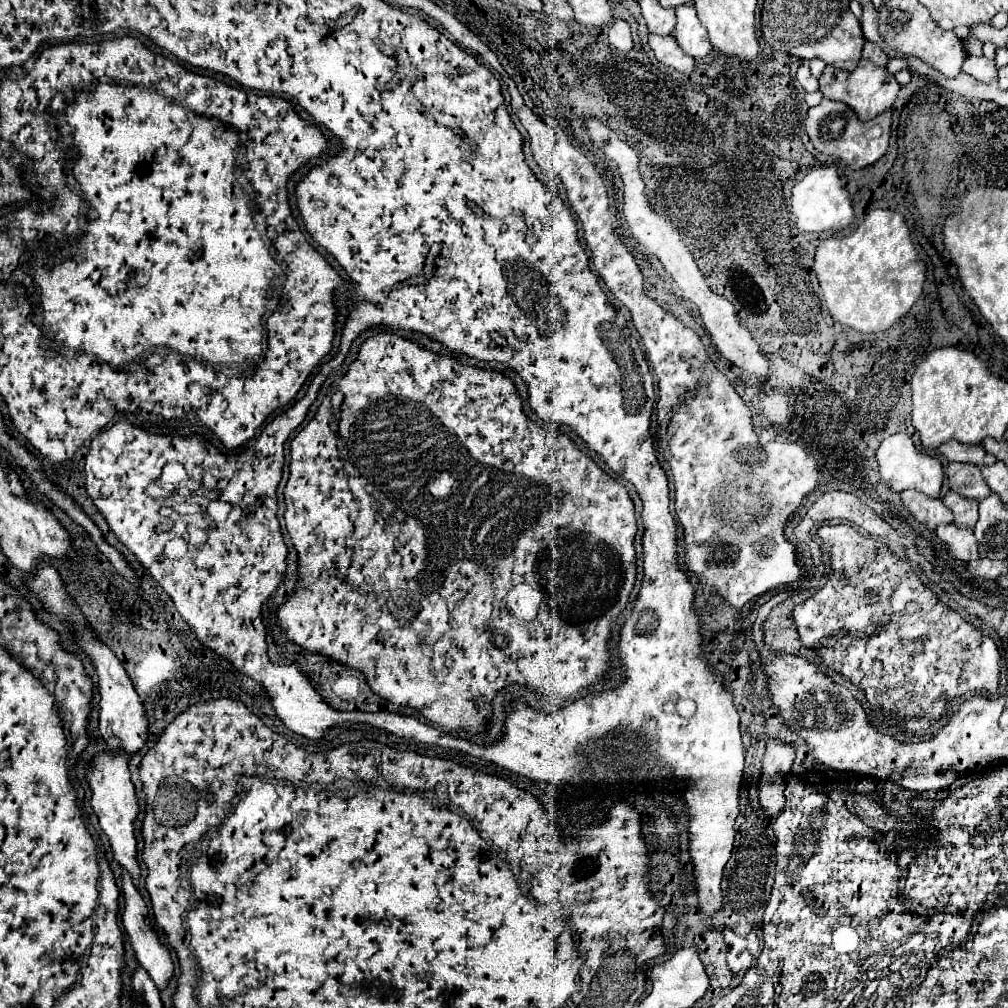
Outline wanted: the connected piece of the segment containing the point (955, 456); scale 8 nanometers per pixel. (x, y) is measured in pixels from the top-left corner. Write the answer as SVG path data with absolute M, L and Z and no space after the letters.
M955 439L945 441L945 443L939 447L939 453L945 455L947 461L973 463L973 465L977 465L977 467L995 463L995 457L993 457L991 453L987 453L981 445L965 445L965 443L959 443L959 441L955 441Z

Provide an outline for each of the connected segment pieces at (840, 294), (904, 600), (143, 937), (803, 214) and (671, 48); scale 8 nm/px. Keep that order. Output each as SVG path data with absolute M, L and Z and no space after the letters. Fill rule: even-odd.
M873 209L851 235L819 241L813 271L835 321L861 333L879 333L895 325L921 297L927 265L911 241L903 215Z
M821 527L817 537L825 547L829 545L829 581L821 591L795 607L793 619L803 645L815 649L829 669L861 687L871 709L899 715L899 729L903 731L903 721L933 711L937 699L953 701L955 697L965 697L973 691L983 695L997 691L1001 667L995 641L947 607L933 589L917 577L909 559L891 551L881 537L861 533L855 527ZM871 635L875 635L875 641L865 641Z
M123 871L123 893L125 893L125 911L121 915L121 921L123 921L123 927L129 935L129 941L135 949L135 955L137 955L137 961L139 965L147 971L149 979L155 983L155 987L159 991L163 991L169 983L169 979L173 977L173 961L171 961L171 953L169 949L159 941L159 935L155 931L155 927L151 925L151 919L149 919L149 911L147 911L147 905L141 897L141 893L135 889L135 885L131 883L131 877L127 877L127 871Z
M835 165L813 167L795 187L793 187L793 213L797 217L797 229L807 233L821 233L831 229L845 229L853 221L853 207L849 191L841 185Z
M649 35L649 45L655 51L655 57L669 65L675 67L681 73L691 73L693 71L693 57L683 53L679 43L675 41L673 35Z

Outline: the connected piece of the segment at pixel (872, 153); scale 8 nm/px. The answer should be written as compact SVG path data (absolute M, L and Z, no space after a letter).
M821 99L821 103L817 107L809 109L805 127L807 127L807 135L817 151L843 159L851 169L861 169L861 167L867 167L867 165L875 163L877 159L881 159L883 153L887 151L889 131L891 131L891 109L883 111L881 115L877 115L871 121L861 121L857 117L857 113L851 107L847 107L845 103Z

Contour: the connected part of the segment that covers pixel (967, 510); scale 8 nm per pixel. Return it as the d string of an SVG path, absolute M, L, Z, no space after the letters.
M949 491L943 501L955 515L955 523L963 527L973 527L977 523L977 499L967 499L955 491Z

